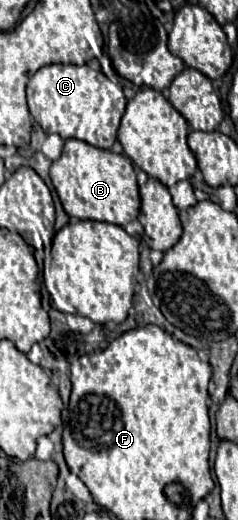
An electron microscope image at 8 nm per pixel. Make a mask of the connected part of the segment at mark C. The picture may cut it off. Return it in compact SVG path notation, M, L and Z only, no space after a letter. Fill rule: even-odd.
M104 55L99 59L100 69L95 70L88 64L81 65L47 65L41 67L27 83L27 103L29 103L29 111L33 115L33 119L43 127L43 131L49 133L57 133L63 139L81 139L87 141L93 147L99 149L111 149L111 145L117 139L117 129L119 129L119 121L125 113L125 105L127 99L123 92L123 86L117 72L115 71L111 60Z

